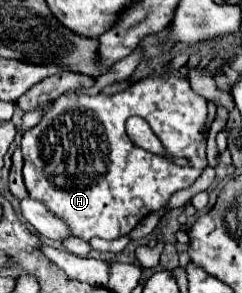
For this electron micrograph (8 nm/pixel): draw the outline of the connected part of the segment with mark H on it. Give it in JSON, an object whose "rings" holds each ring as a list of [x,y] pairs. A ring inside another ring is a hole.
{"rings":[[[161,75],[161,77],[147,77],[131,85],[115,95],[85,95],[77,91],[63,93],[43,115],[41,123],[29,129],[21,139],[21,151],[25,159],[23,179],[31,199],[37,199],[51,207],[55,215],[61,215],[67,225],[71,227],[73,235],[89,241],[93,237],[103,239],[117,239],[129,235],[143,217],[153,211],[159,211],[167,205],[169,197],[179,191],[187,189],[195,183],[195,179],[207,167],[205,159],[205,131],[207,131],[207,101],[205,97],[197,95],[187,77],[181,75]],[[129,117],[143,117],[153,133],[161,139],[163,147],[171,157],[185,157],[187,165],[173,165],[167,157],[153,155],[141,147],[137,147],[125,131],[125,121]]]}

